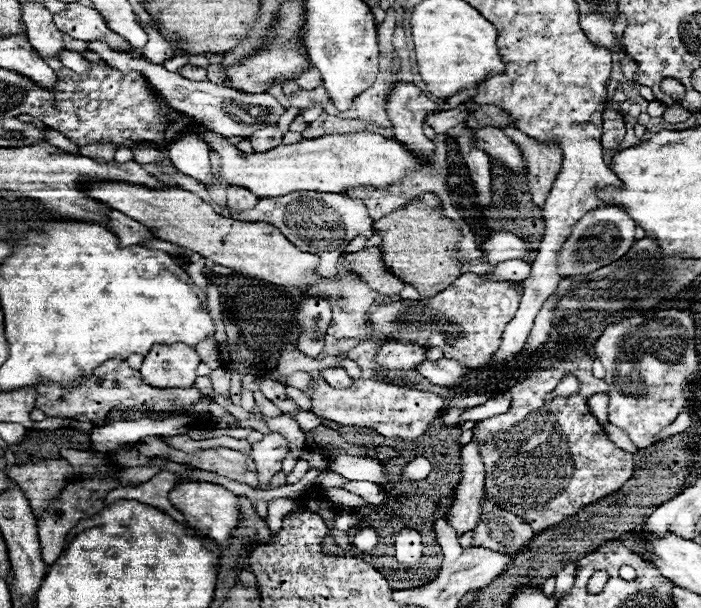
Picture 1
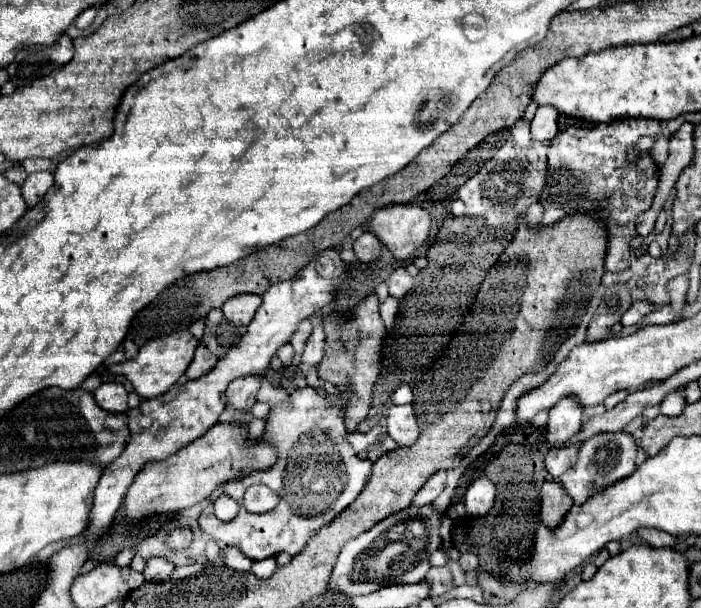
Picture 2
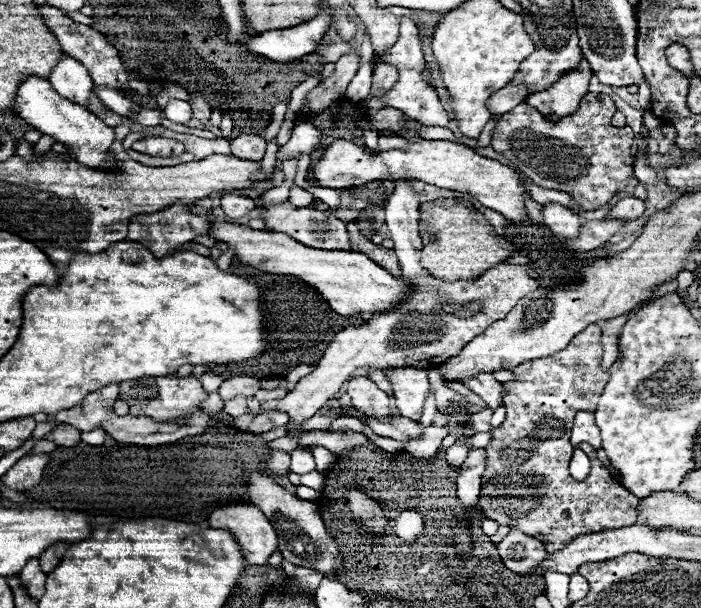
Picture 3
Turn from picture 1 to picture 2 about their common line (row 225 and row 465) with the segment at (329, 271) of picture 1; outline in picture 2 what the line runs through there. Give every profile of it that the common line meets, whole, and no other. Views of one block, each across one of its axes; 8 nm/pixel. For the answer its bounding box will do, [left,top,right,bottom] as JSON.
[200,386,372,560]

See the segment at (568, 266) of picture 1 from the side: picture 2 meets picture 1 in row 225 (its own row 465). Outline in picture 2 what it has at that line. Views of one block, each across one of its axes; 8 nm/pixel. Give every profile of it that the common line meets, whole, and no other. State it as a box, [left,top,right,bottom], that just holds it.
[560,432,638,504]

